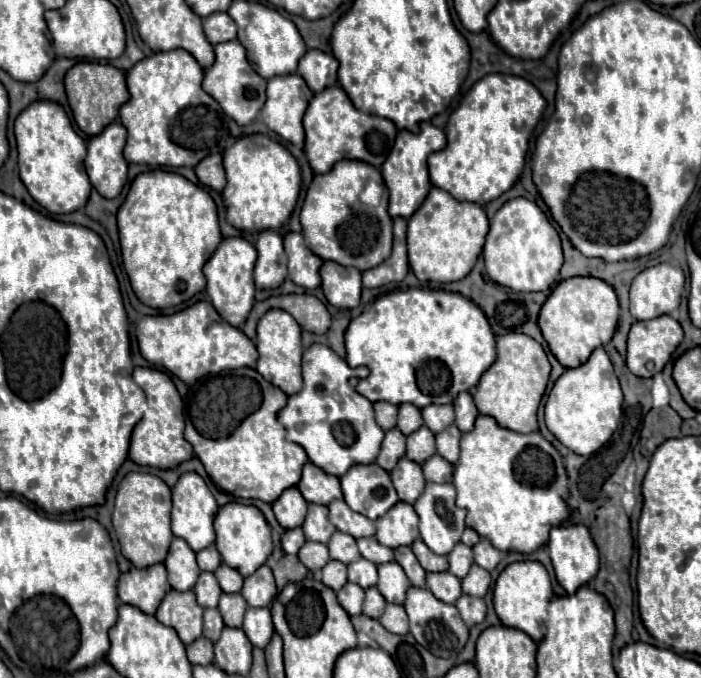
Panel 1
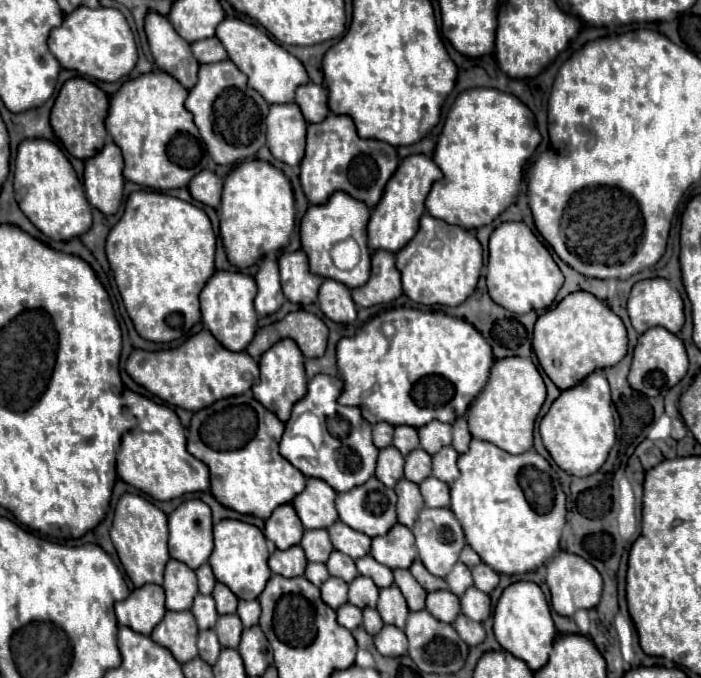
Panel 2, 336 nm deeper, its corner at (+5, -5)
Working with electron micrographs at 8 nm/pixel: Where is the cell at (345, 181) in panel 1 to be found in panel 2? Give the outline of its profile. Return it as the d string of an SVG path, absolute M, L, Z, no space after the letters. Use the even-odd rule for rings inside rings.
M337 190L331 194L331 198L323 206L311 204L301 220L301 248L309 256L311 274L317 274L321 278L335 278L337 282L343 282L347 288L359 288L367 278L371 276L371 250L367 246L367 222L369 222L369 206L363 206L363 202L355 202L349 194L343 194L343 190ZM347 238L355 238L361 246L361 260L353 270L339 270L335 268L329 250Z

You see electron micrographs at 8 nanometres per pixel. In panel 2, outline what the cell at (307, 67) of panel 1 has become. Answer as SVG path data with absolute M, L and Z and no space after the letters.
M313 82L299 86L295 92L295 102L303 110L303 116L307 118L307 122L321 122L329 114L325 86L319 86Z

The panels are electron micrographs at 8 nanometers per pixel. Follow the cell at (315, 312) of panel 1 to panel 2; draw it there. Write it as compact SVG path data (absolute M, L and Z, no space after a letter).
M307 310L289 312L283 320L259 328L247 346L247 354L259 360L259 356L281 338L293 338L305 358L319 358L327 346L327 326Z

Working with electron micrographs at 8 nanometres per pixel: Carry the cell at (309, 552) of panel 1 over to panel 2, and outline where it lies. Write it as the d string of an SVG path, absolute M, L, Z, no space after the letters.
M309 562L309 564L307 564L307 570L305 570L305 578L307 578L309 582L313 582L315 586L321 586L321 584L329 578L327 566L321 564L321 562Z

